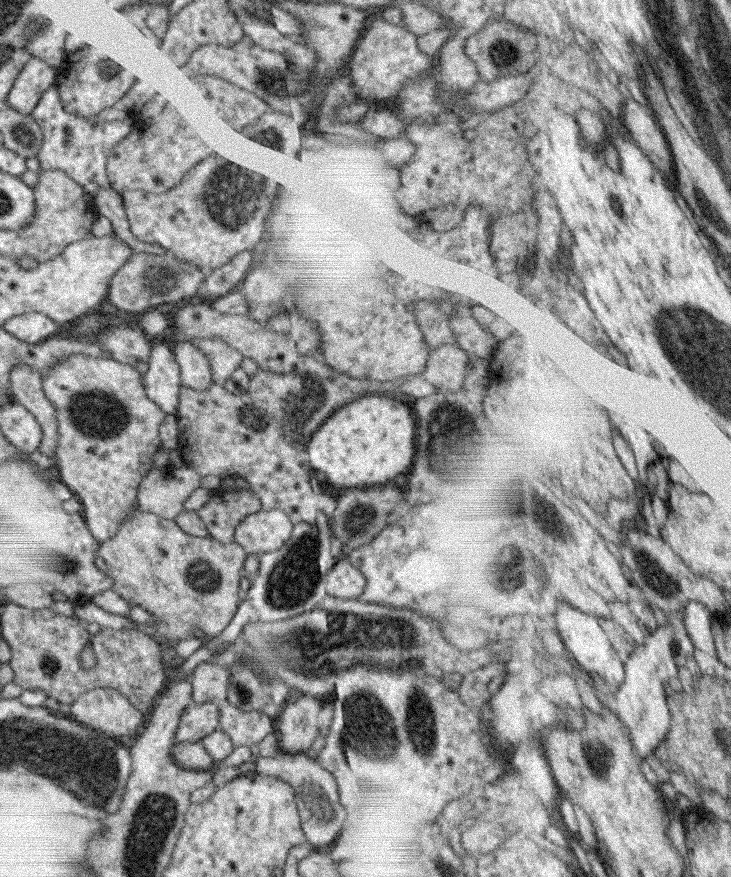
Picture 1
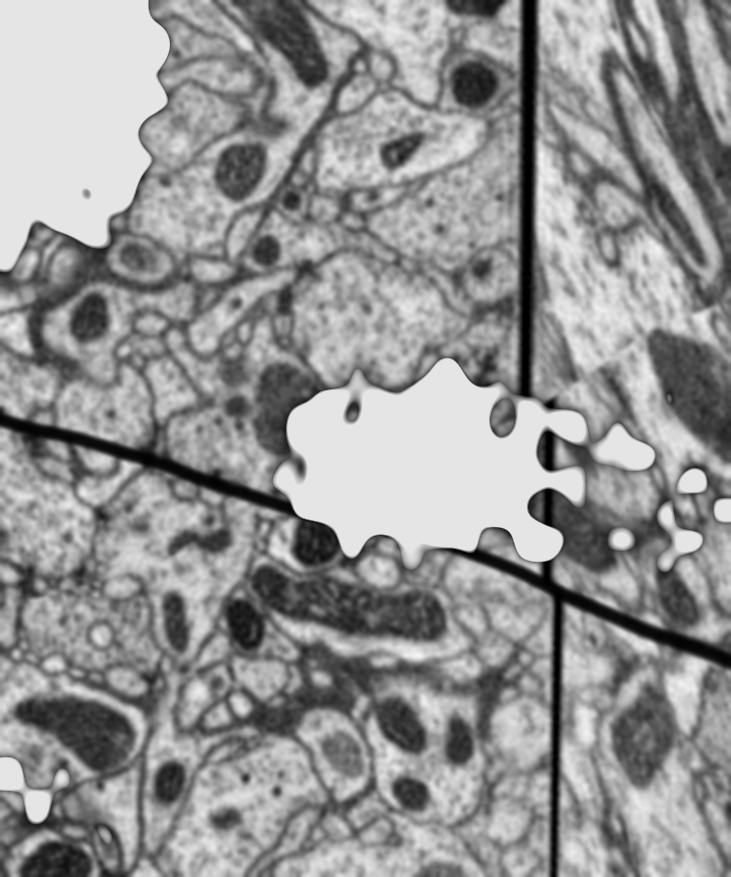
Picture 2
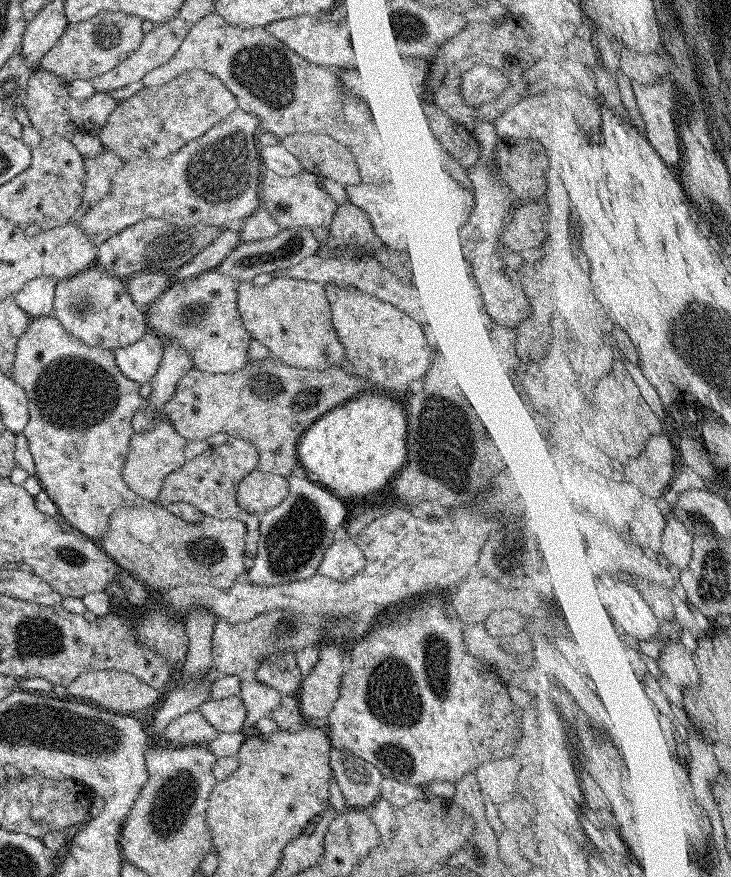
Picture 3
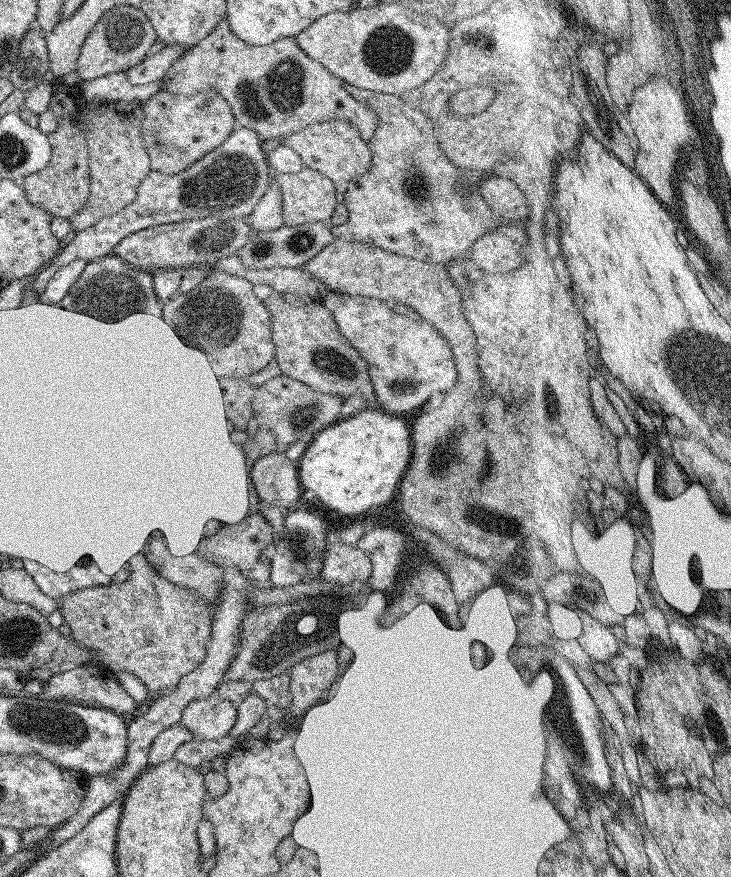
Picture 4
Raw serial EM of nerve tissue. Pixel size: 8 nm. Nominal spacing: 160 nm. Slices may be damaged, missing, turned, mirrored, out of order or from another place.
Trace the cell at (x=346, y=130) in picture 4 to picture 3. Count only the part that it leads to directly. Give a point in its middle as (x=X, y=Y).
(x=319, y=155)

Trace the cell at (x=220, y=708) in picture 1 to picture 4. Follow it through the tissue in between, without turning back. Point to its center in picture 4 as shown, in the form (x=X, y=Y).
(x=253, y=706)

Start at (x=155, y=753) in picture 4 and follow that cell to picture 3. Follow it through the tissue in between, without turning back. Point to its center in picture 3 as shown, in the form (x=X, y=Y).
(x=192, y=730)

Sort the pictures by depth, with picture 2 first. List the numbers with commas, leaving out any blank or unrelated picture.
2, 1, 3, 4

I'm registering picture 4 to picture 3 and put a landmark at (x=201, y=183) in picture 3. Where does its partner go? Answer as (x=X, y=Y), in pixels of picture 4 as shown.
(x=212, y=189)

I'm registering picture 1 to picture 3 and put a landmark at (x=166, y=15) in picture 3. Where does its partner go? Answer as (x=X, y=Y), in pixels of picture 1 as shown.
(x=188, y=23)

